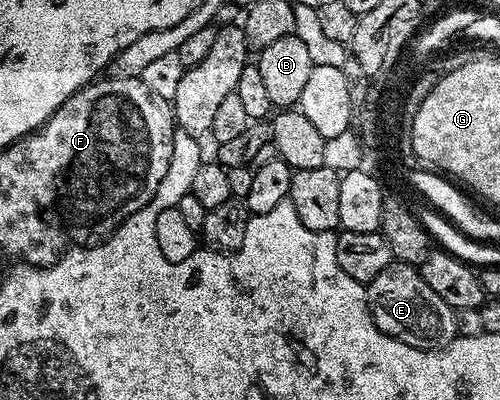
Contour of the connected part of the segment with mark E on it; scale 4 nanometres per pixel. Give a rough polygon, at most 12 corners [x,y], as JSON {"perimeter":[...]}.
{"perimeter":[[394,260],[366,289],[374,324],[419,350],[458,337],[452,306]]}

